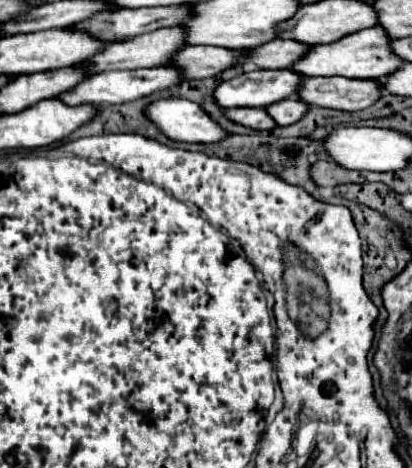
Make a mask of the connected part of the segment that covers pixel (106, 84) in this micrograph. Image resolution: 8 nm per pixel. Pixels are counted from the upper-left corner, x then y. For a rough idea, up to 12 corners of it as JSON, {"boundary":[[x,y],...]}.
{"boundary":[[174,67],[106,71],[60,93],[64,105],[112,105],[180,83]]}

